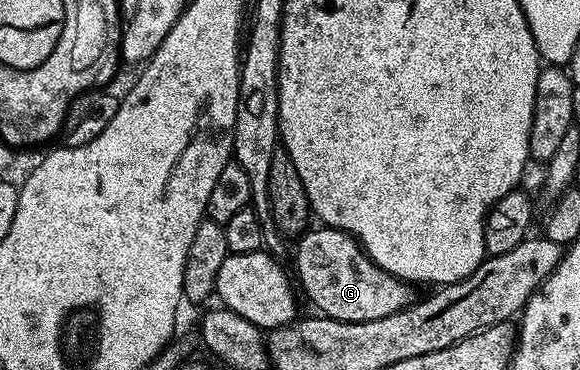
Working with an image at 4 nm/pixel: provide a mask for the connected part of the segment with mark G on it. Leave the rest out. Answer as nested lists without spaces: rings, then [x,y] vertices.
[[[324,225],[318,228],[306,230],[298,238],[293,262],[297,265],[302,294],[307,295],[320,314],[358,323],[389,317],[409,306],[413,299],[410,284],[371,262],[361,244],[349,232]]]

